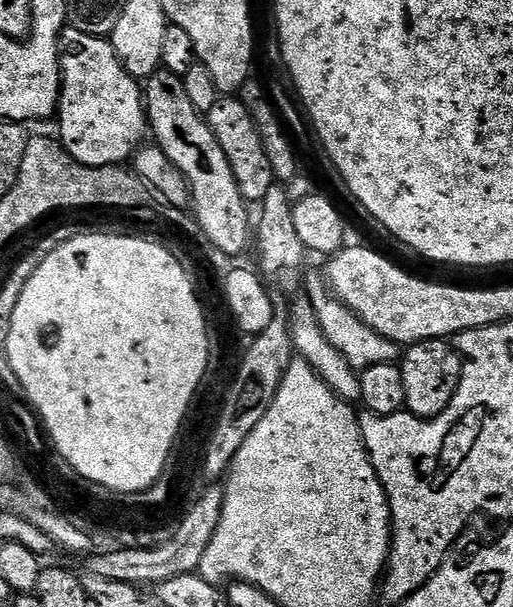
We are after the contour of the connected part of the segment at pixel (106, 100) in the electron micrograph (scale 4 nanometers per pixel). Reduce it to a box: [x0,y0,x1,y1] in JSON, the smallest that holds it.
[59,26,147,168]

